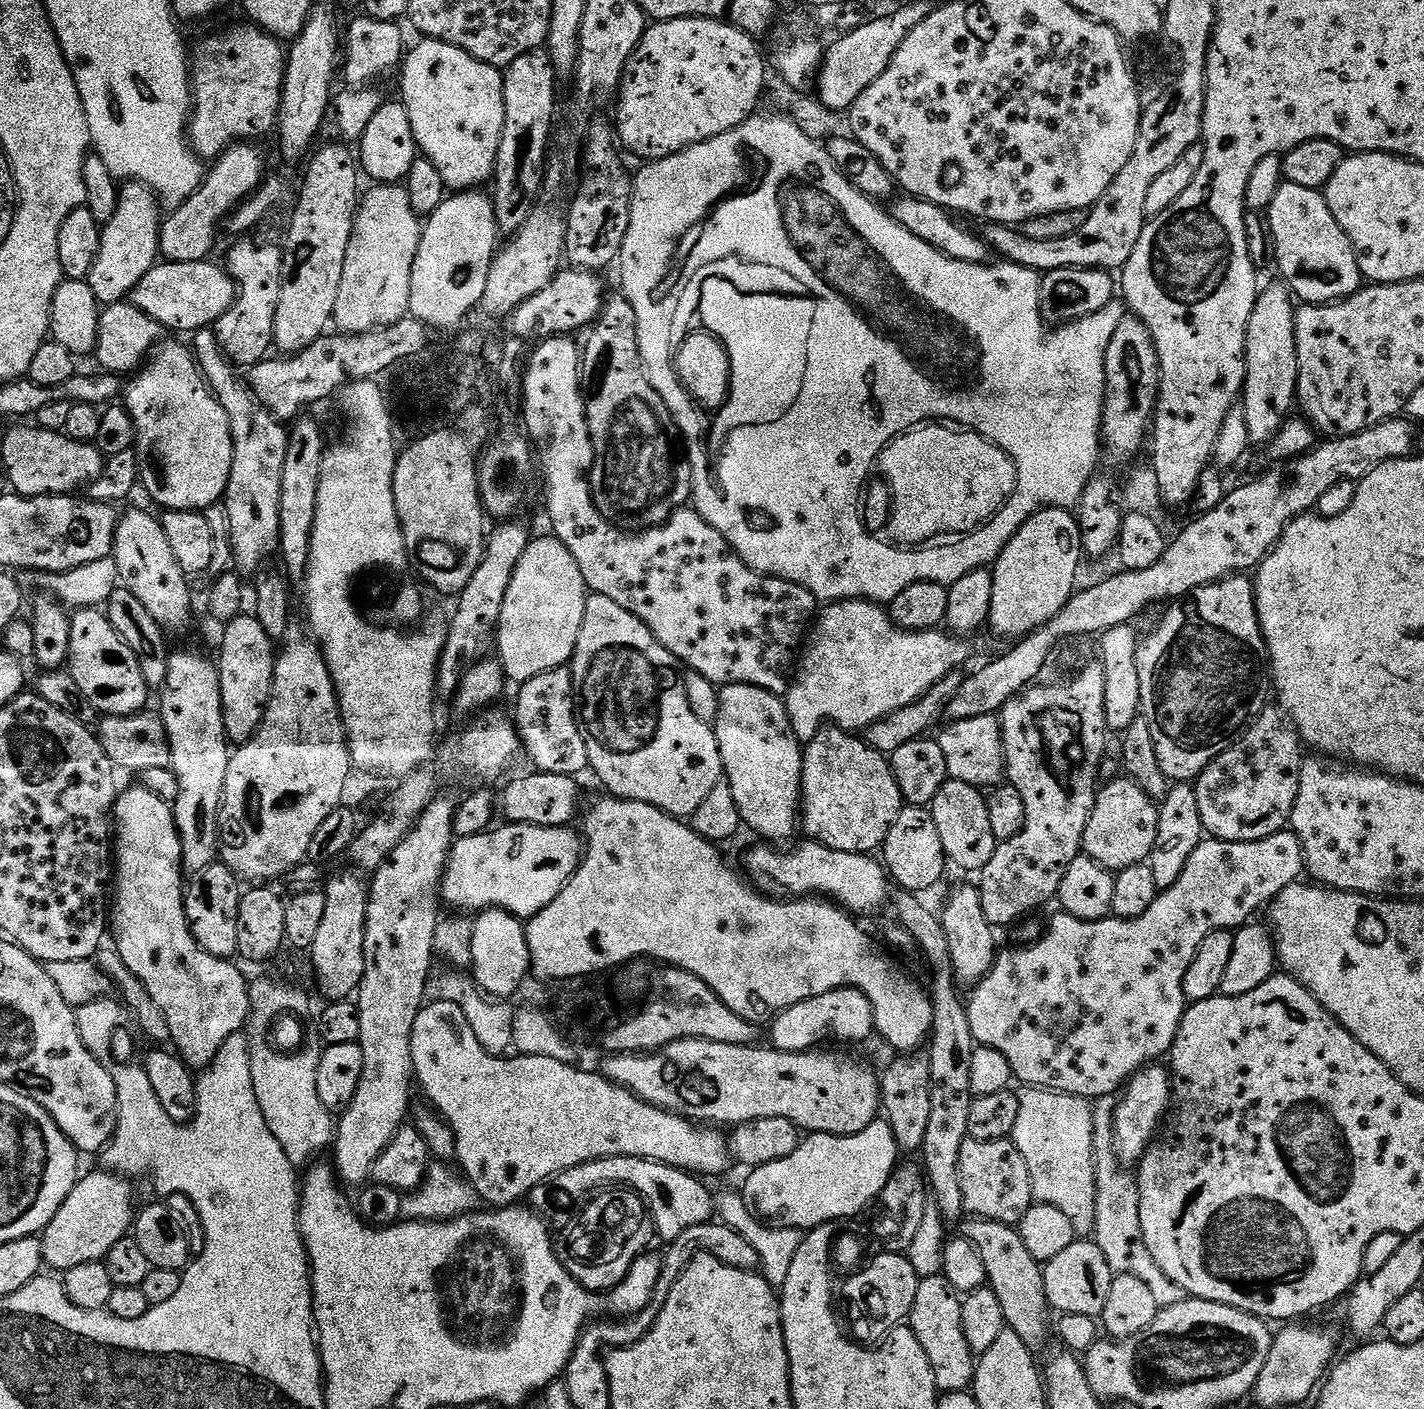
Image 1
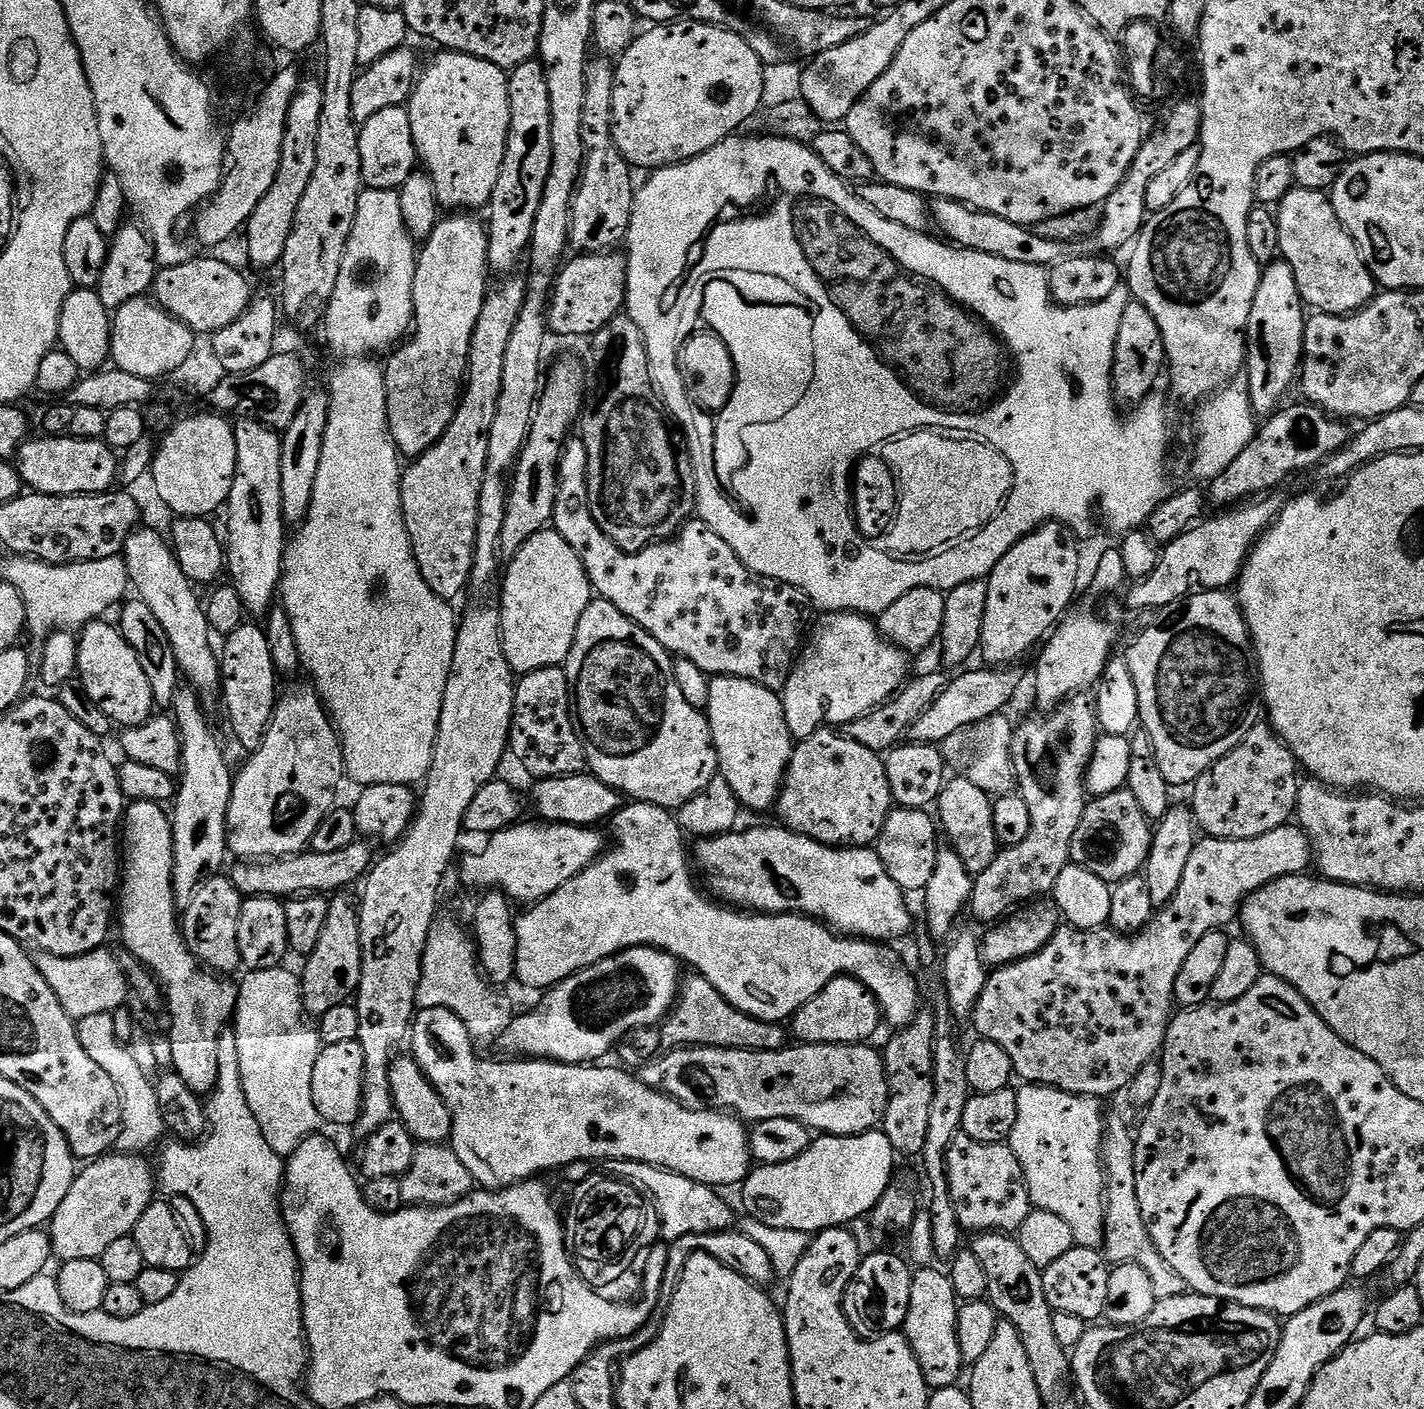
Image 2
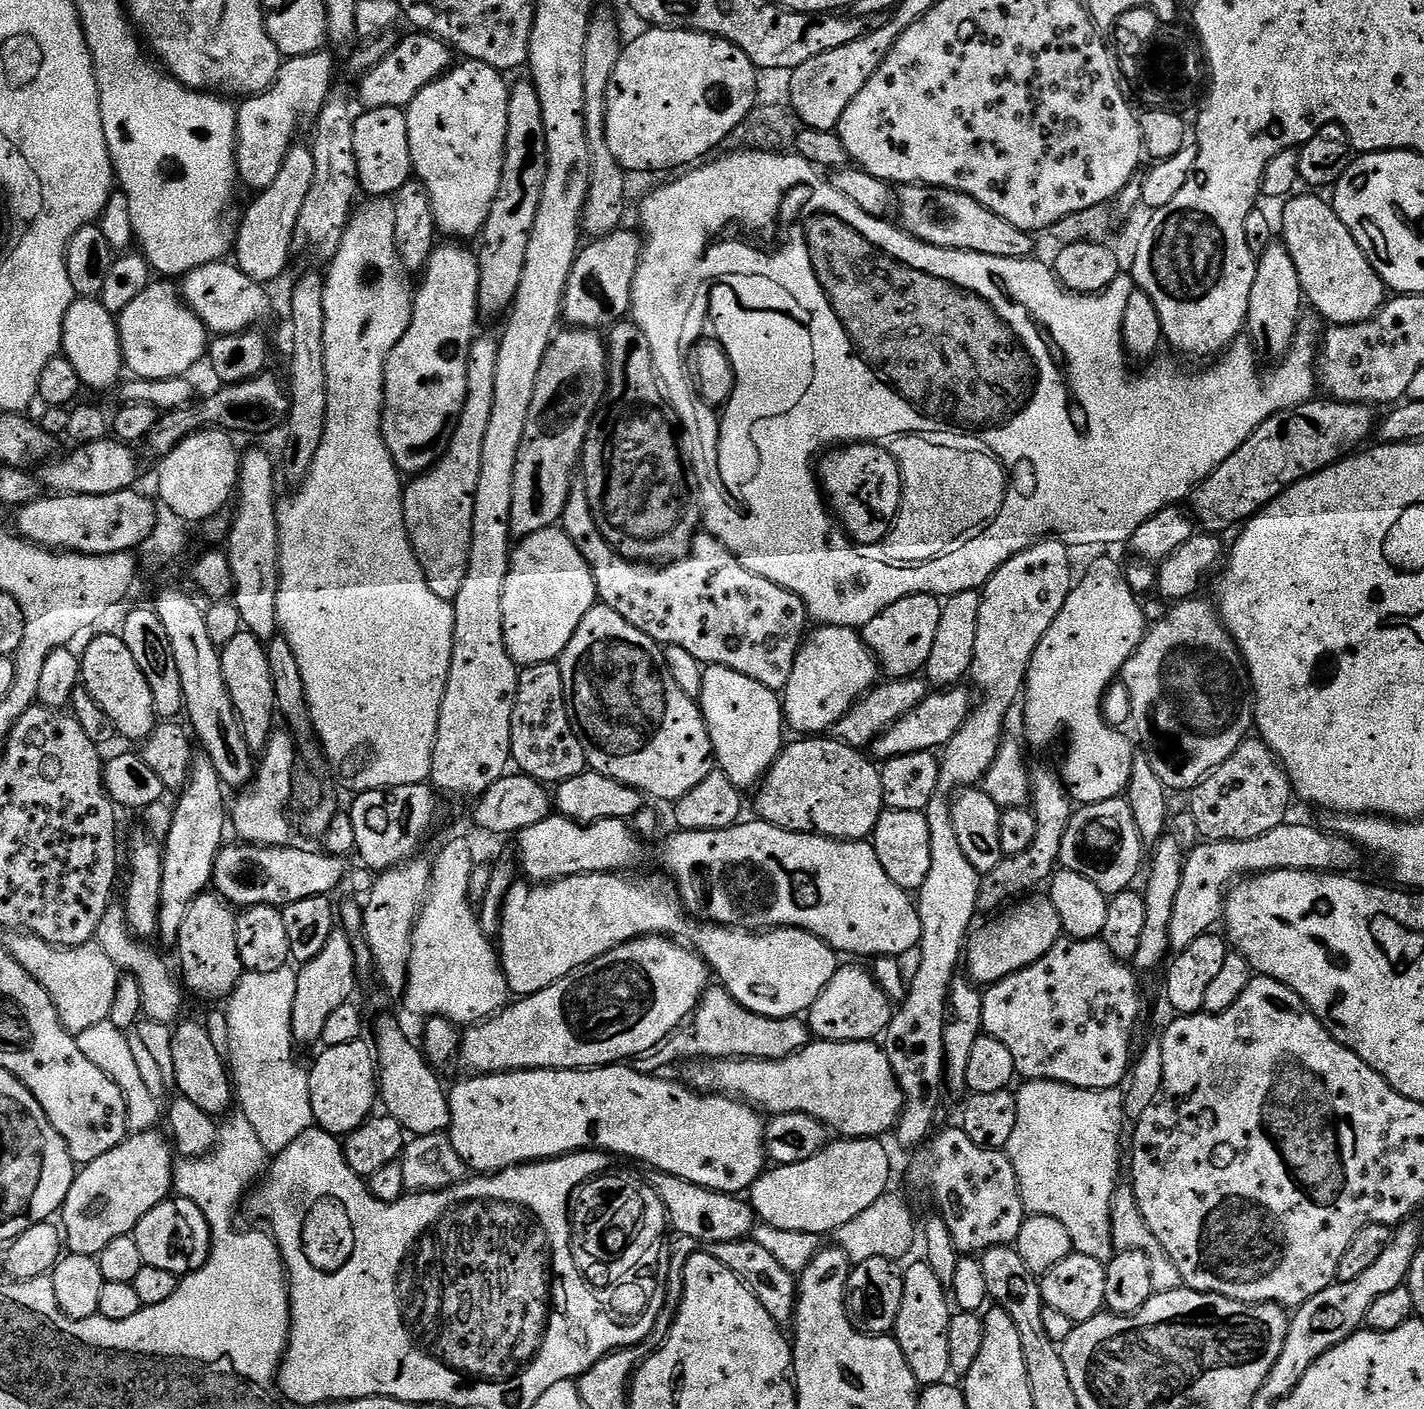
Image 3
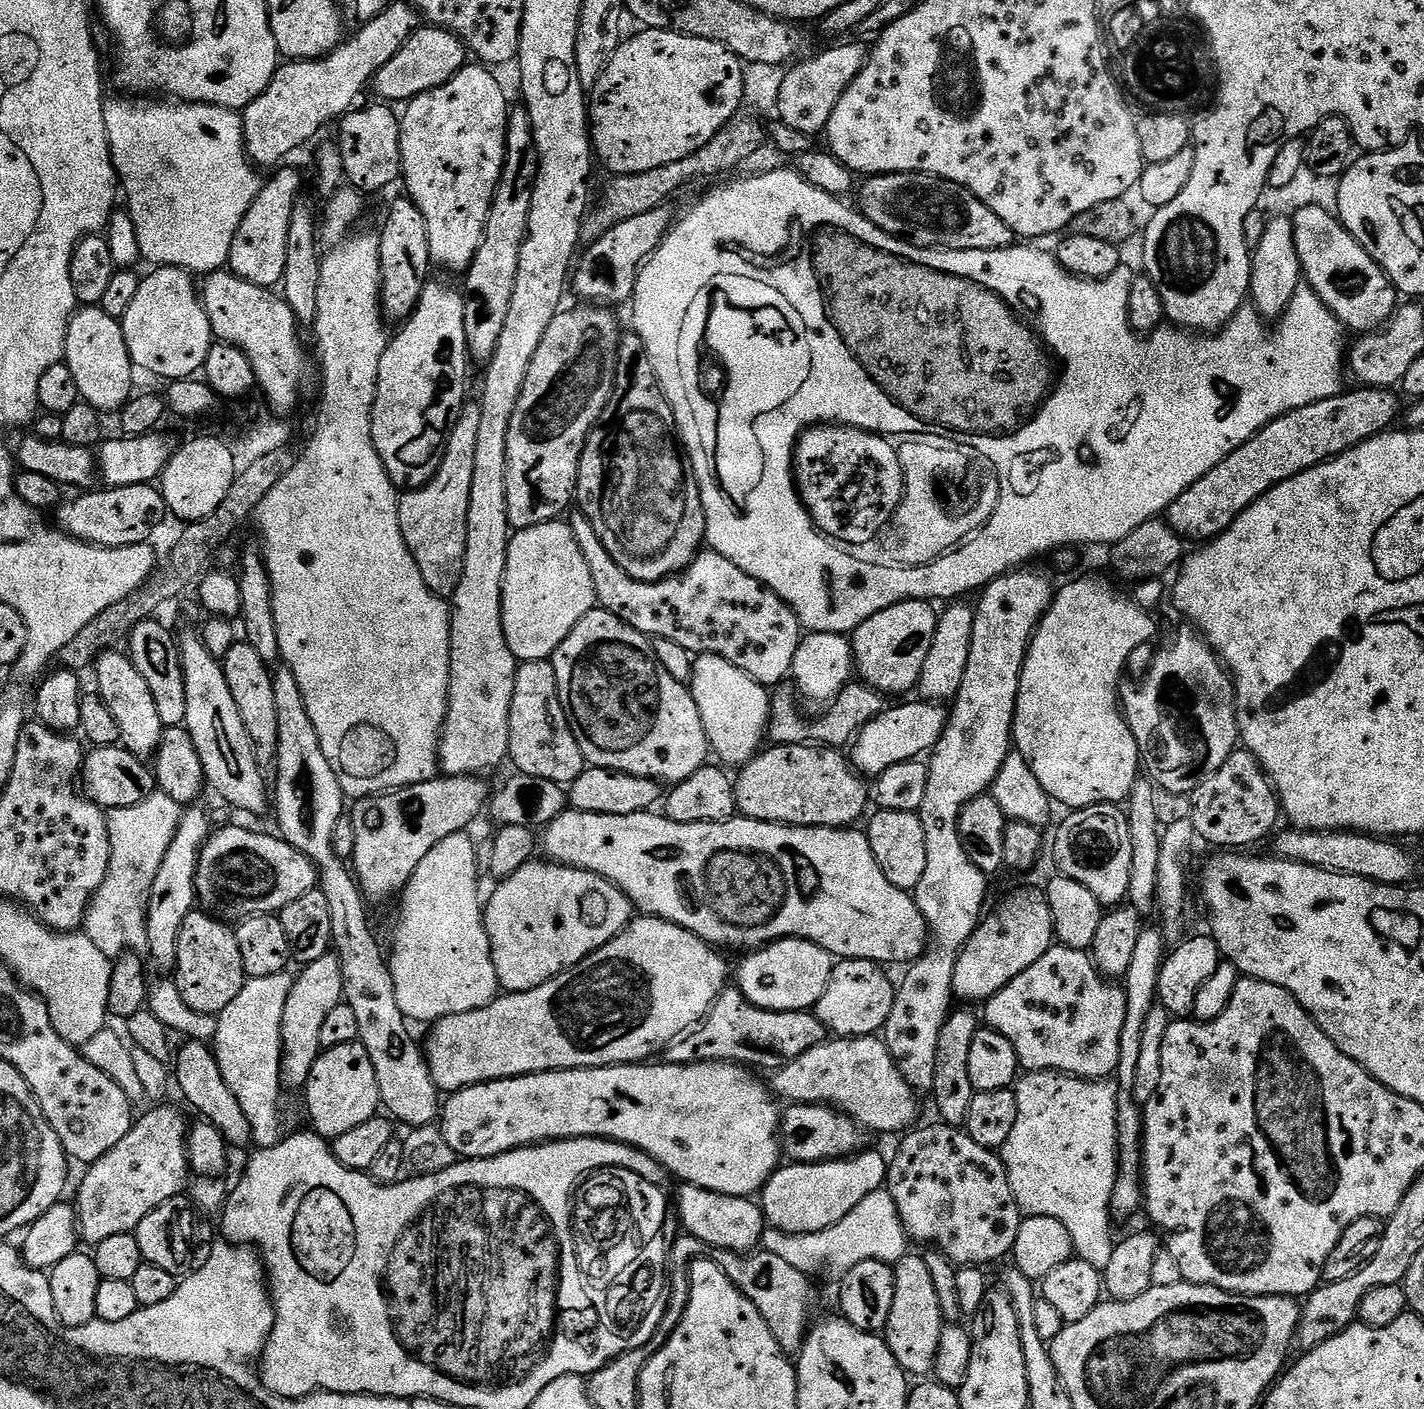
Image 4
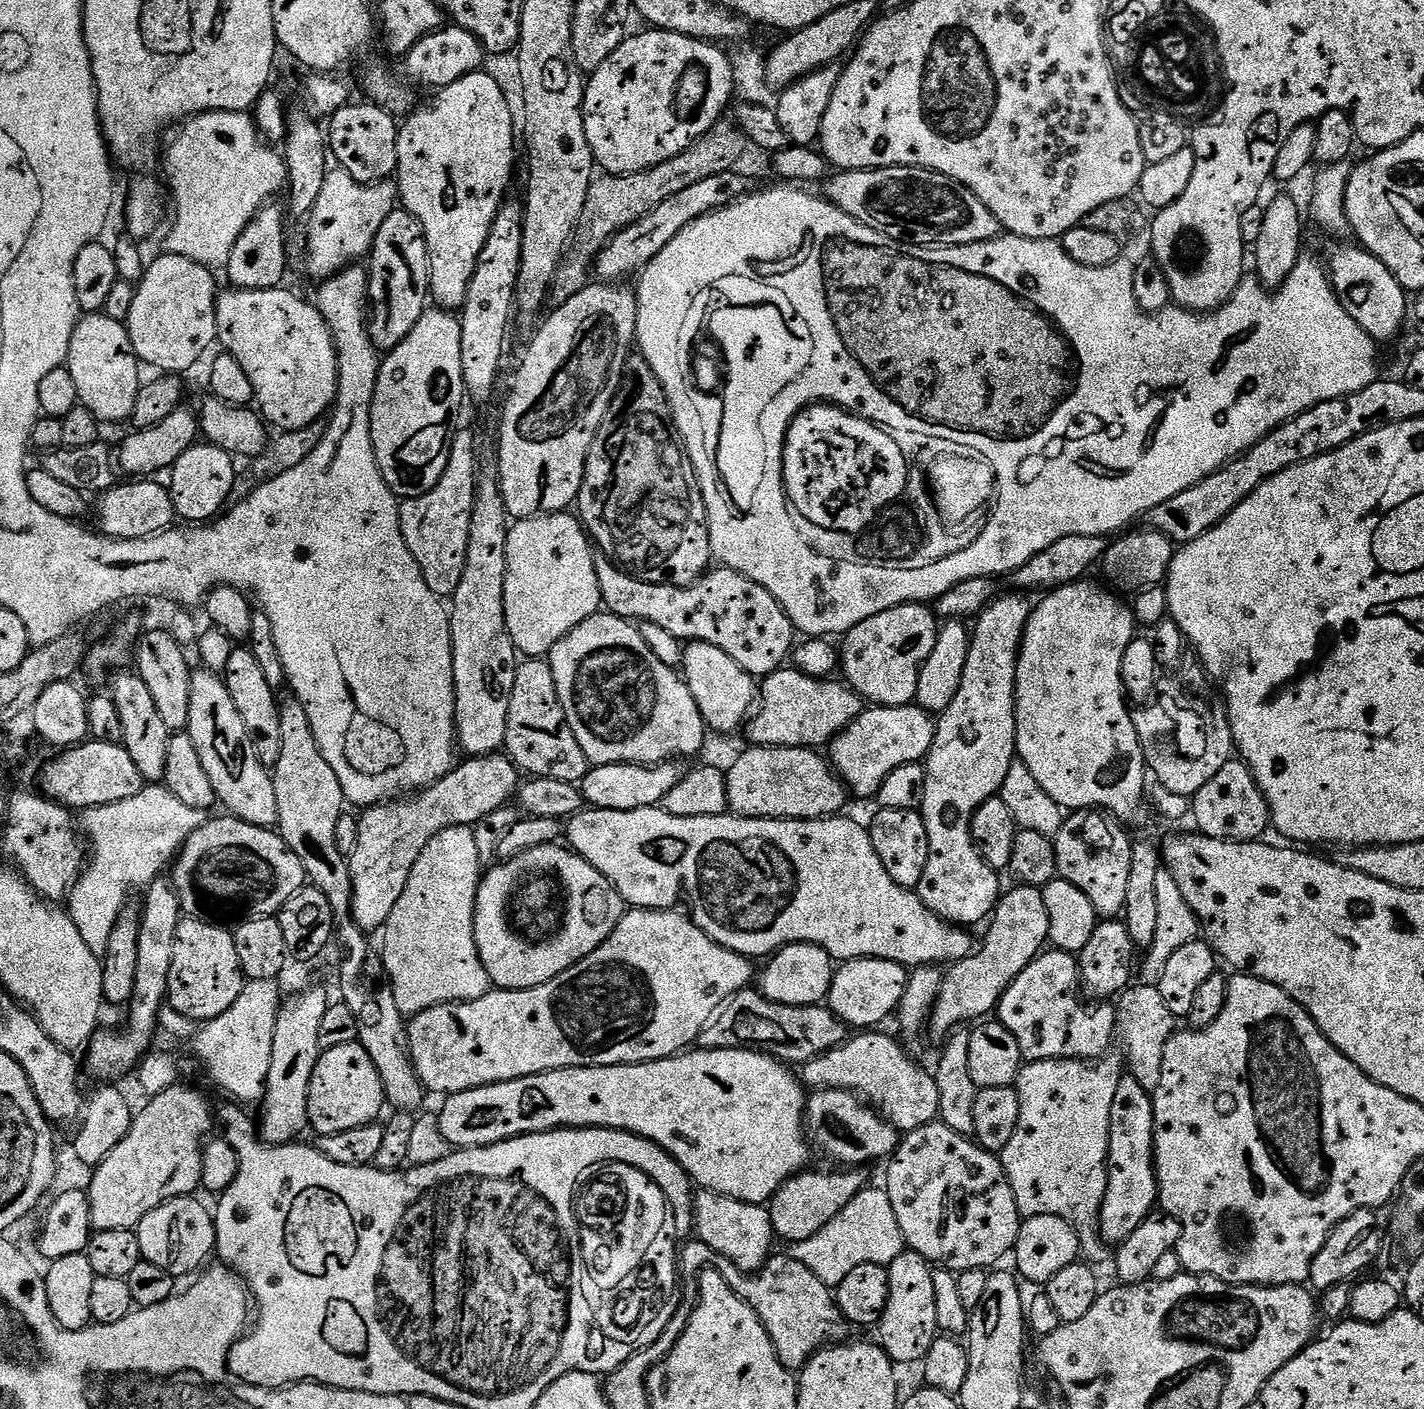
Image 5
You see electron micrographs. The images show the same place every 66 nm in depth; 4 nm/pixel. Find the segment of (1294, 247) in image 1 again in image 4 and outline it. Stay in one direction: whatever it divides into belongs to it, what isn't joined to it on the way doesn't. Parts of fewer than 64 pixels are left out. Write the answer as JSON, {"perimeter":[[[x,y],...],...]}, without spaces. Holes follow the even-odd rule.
{"perimeter":[[[1308,204],[1291,217],[1303,279],[1345,329],[1353,328],[1356,334],[1375,332],[1392,319],[1398,307],[1398,293],[1378,262],[1366,254],[1352,233],[1329,212],[1316,204]]]}

